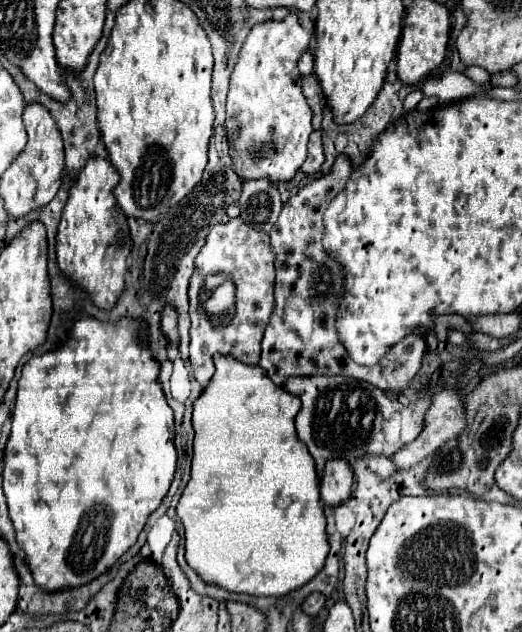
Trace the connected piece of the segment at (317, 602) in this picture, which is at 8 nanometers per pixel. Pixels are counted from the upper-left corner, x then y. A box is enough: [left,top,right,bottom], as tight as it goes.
[302,593,324,615]

